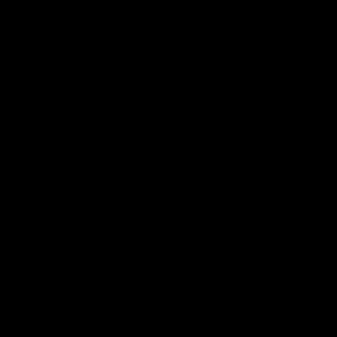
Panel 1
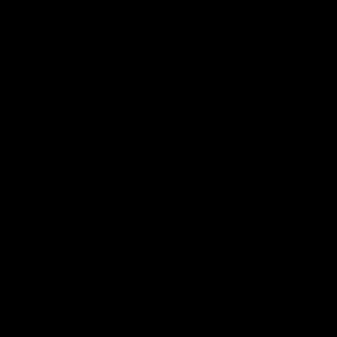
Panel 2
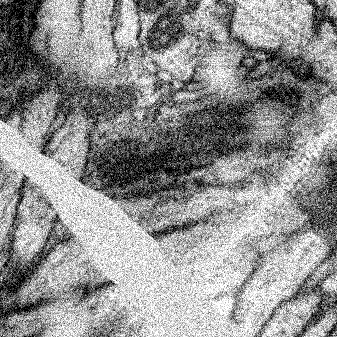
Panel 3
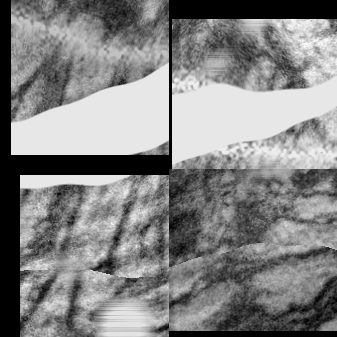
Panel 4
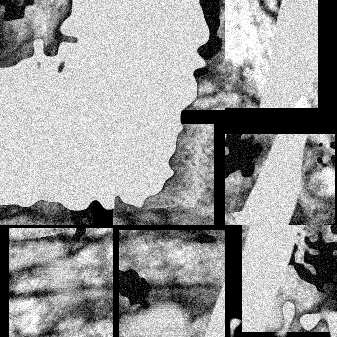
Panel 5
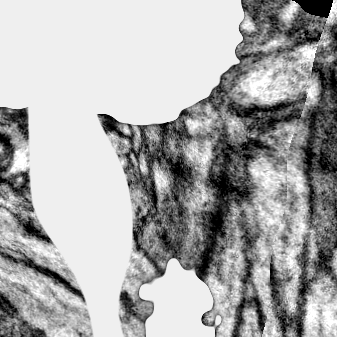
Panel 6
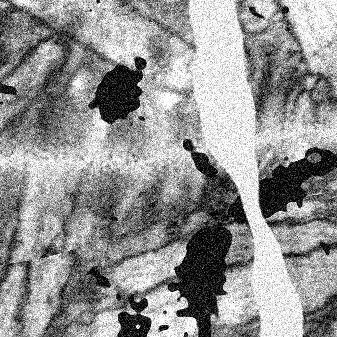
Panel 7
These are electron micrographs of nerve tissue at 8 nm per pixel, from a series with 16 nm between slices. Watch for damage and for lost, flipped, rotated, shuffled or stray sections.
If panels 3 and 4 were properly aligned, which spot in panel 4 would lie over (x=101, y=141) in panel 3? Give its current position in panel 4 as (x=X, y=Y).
(x=204, y=241)

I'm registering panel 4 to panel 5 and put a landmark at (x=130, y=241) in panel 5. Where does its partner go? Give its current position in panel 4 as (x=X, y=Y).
(x=119, y=218)

